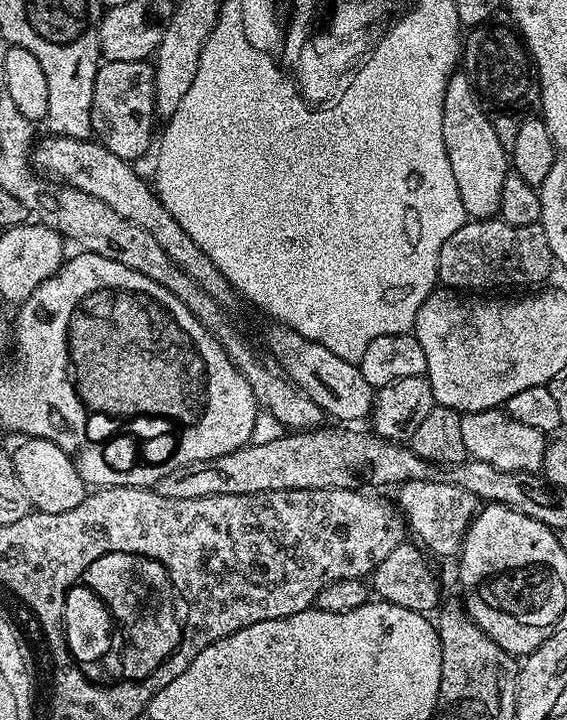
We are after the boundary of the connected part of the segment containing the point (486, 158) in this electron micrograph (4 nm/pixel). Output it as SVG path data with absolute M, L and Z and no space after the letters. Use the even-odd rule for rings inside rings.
M454 74L446 86L446 98L442 110L442 142L446 142L446 158L450 158L450 170L454 170L454 182L458 182L458 194L462 194L465 217L473 220L490 220L499 213L502 198L502 182L510 171L510 156L506 144L500 141L489 113L481 107L480 99L472 89L467 76Z

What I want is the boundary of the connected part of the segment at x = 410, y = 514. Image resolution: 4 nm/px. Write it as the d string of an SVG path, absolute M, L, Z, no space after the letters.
M411 480L399 487L399 509L403 514L409 531L416 534L415 539L427 550L440 556L455 557L464 540L465 530L478 510L476 497L462 487L437 480Z

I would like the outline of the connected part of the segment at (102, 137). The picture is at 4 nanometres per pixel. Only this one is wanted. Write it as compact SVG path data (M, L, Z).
M110 60L101 63L94 78L94 98L90 118L95 139L103 144L106 150L110 150L110 154L118 154L118 158L136 162L151 144L153 147L152 127L158 123L154 90L155 70L148 60L134 62Z

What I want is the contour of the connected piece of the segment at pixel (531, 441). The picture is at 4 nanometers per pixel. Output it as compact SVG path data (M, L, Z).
M491 408L481 412L466 412L461 415L462 442L466 442L469 457L490 462L498 470L507 472L539 473L543 466L543 452L546 445L545 433L534 430L534 426L522 426L514 422L507 411Z

